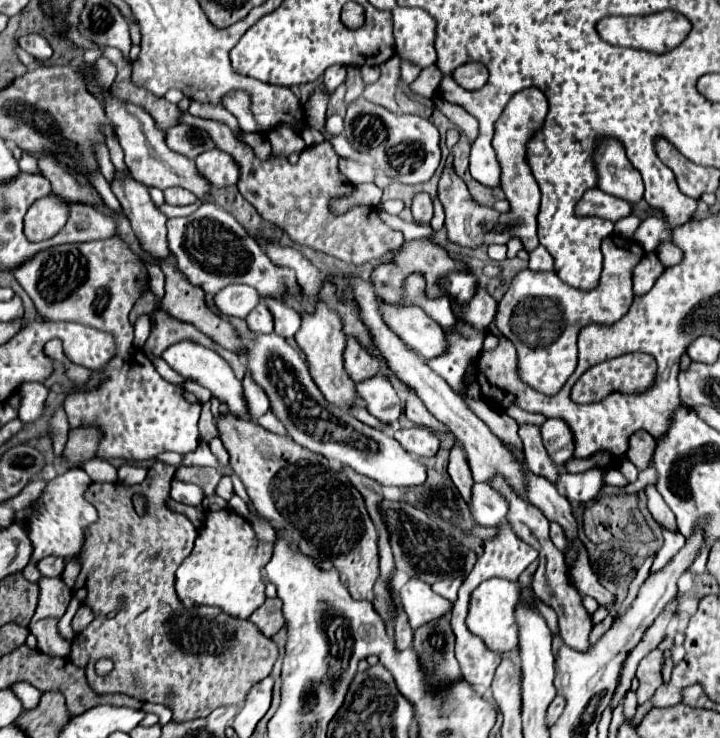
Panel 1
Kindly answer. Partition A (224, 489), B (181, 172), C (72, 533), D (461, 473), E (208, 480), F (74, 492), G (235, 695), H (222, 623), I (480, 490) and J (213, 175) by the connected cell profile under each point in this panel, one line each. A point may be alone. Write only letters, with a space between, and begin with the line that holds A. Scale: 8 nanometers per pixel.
A
B
C F
D
E
G H
I
J

